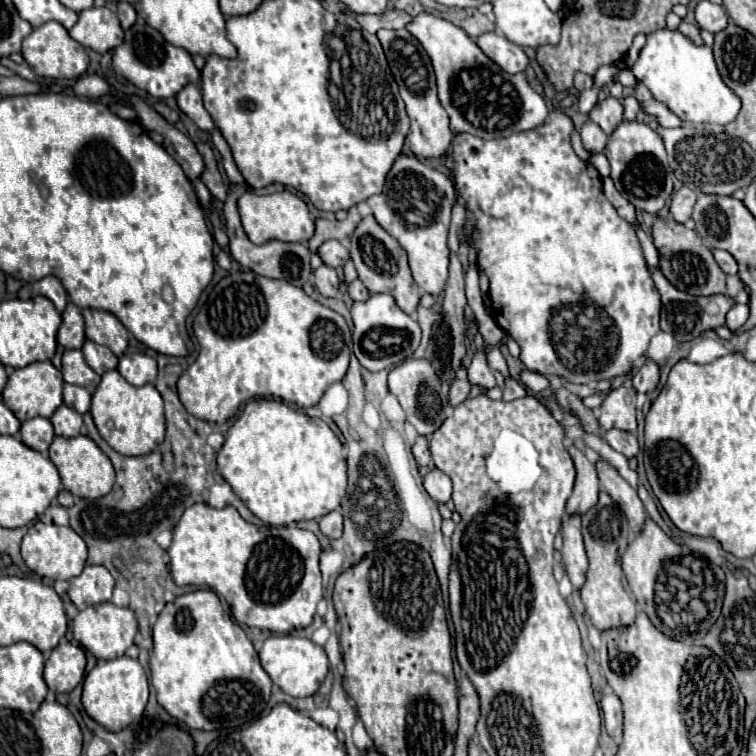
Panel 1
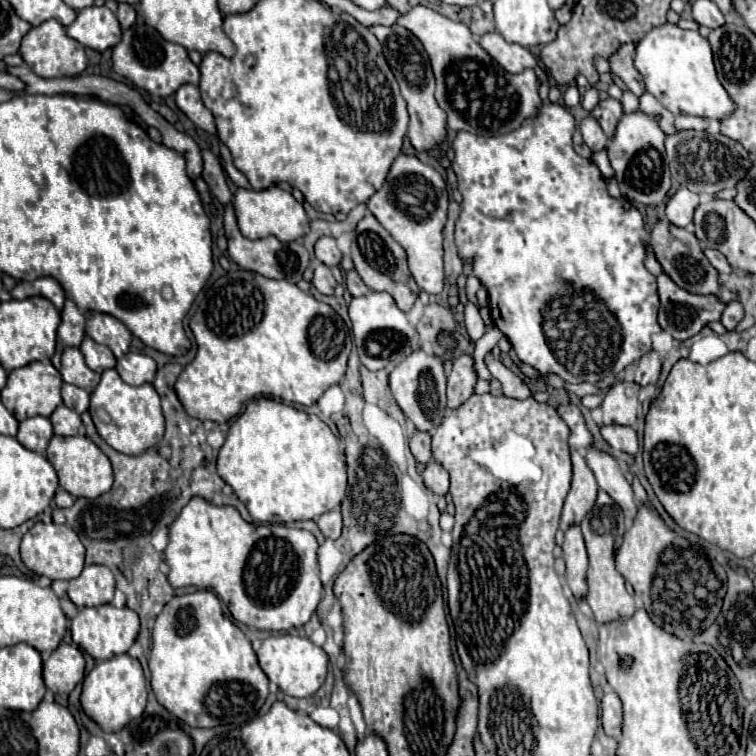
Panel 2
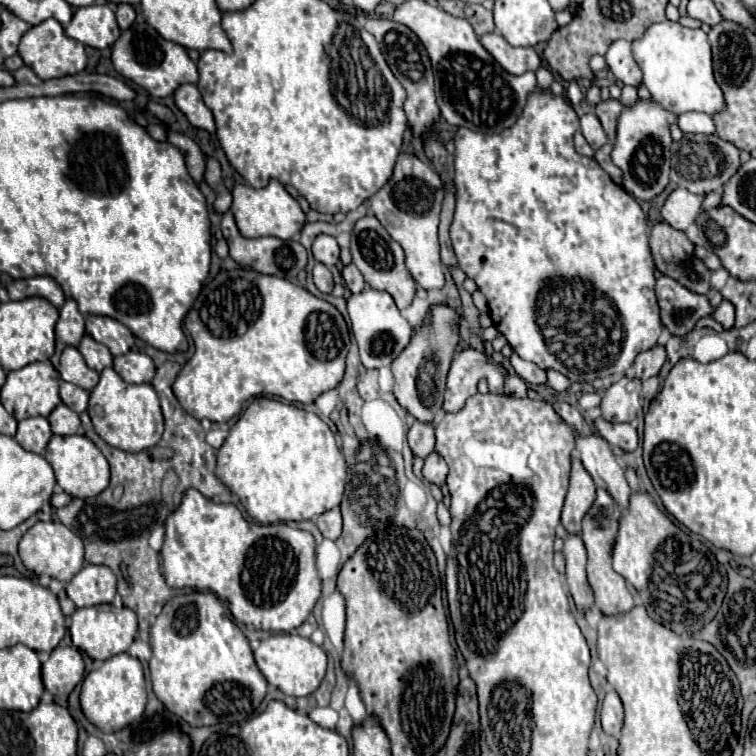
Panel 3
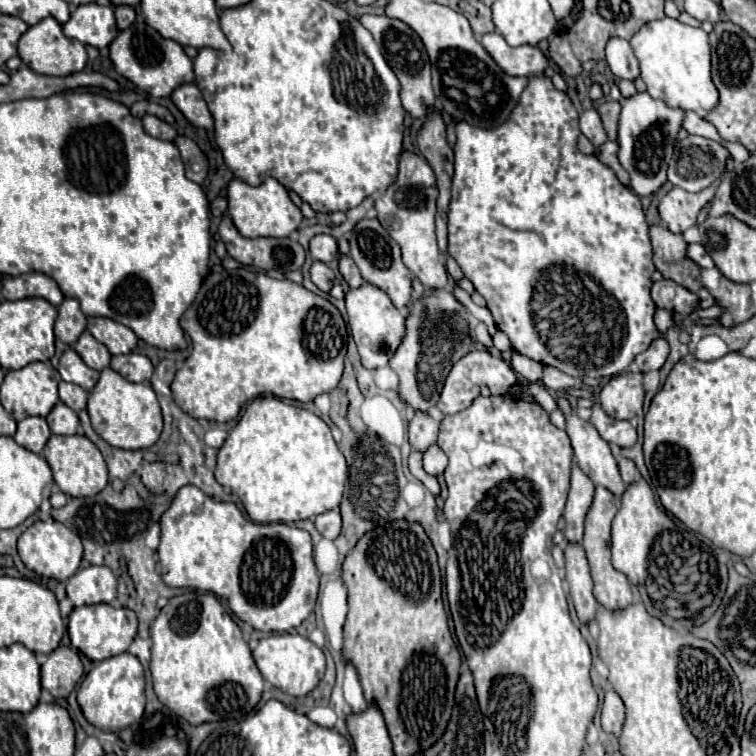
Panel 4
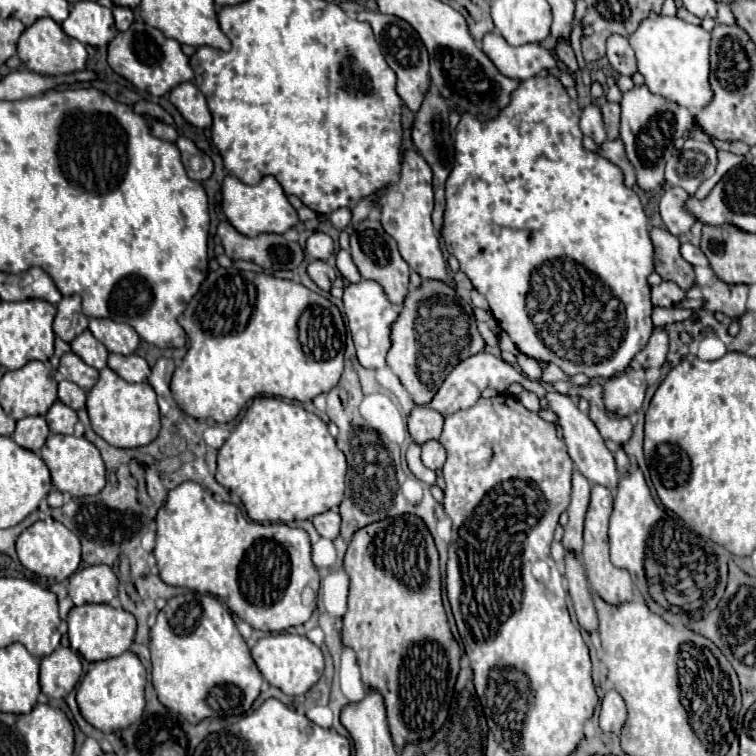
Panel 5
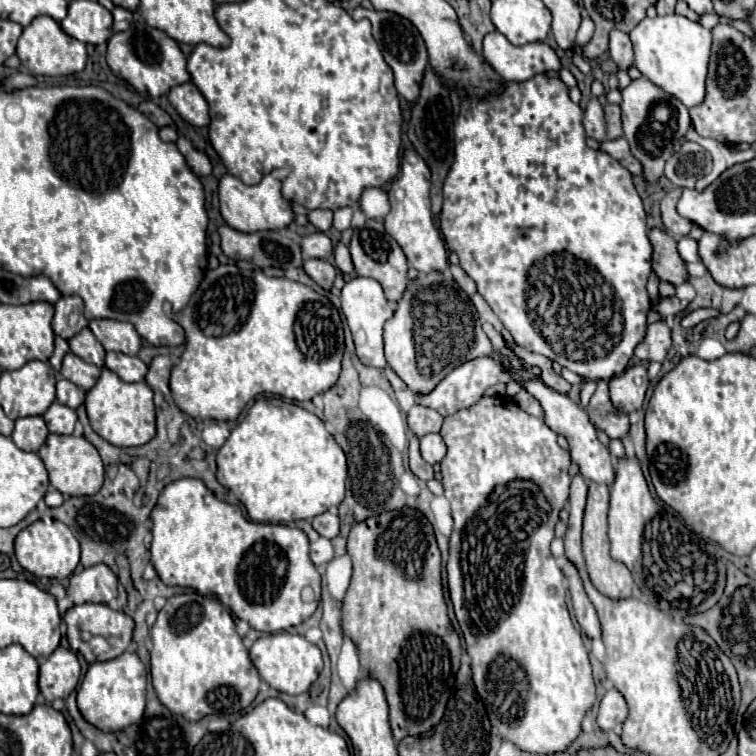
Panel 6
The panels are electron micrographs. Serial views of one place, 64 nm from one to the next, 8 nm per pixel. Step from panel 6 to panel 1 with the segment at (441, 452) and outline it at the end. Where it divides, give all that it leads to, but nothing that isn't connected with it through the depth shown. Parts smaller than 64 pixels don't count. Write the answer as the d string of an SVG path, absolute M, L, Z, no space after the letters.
M438 468L430 470L424 478L424 488L426 492L430 494L430 498L436 502L436 504L448 504L448 500L452 498L452 482L450 478L440 472Z

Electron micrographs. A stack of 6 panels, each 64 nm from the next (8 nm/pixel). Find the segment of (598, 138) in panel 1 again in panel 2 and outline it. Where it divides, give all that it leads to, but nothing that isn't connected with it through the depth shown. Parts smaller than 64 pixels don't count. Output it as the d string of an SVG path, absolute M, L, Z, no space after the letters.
M588 116L588 118L582 120L582 124L580 124L580 132L582 132L582 138L584 138L586 146L588 146L592 152L604 150L608 138L606 138L606 134L602 132L600 124L598 124L592 116Z

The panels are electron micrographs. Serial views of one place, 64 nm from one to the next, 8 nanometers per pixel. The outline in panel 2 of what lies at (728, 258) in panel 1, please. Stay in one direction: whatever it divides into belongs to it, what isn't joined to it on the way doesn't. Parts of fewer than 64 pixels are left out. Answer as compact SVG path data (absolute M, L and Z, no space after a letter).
M706 248L704 252L706 252L710 264L712 264L718 272L722 272L722 274L730 274L730 272L732 272L732 266L728 264L728 260L726 260L726 256L724 256L722 252L716 252L716 250L710 250L710 248Z

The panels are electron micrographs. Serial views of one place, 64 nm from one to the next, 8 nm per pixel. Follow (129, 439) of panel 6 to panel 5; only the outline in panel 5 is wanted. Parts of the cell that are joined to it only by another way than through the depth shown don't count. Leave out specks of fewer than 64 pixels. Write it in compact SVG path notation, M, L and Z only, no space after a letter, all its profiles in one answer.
M110 368L100 370L100 380L88 392L86 410L92 422L92 430L116 448L138 448L154 442L160 432L160 410L156 404L156 392L148 382L128 384L116 376Z

